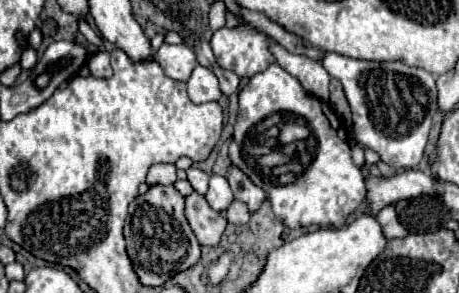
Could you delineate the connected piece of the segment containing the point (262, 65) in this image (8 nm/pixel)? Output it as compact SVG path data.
M239 26L233 30L221 28L221 30L213 32L213 36L211 36L211 50L215 54L217 64L221 68L231 70L237 76L245 76L245 78L251 78L253 74L265 70L269 64L275 62L273 54L269 52L269 44L271 44L271 38L267 38L263 32L257 32L251 26Z

